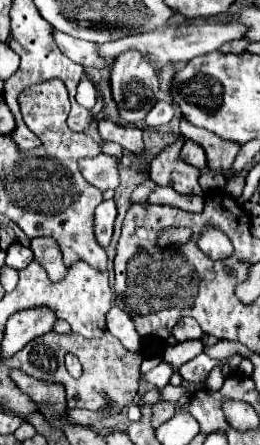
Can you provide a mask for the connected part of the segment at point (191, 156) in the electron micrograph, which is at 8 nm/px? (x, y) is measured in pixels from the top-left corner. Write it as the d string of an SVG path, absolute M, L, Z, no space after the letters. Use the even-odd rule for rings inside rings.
M191 139L185 141L185 145L183 145L183 149L181 149L181 159L183 159L185 163L197 167L197 169L205 169L205 165L207 165L207 157L205 157L203 147L201 147L199 143L191 141Z

